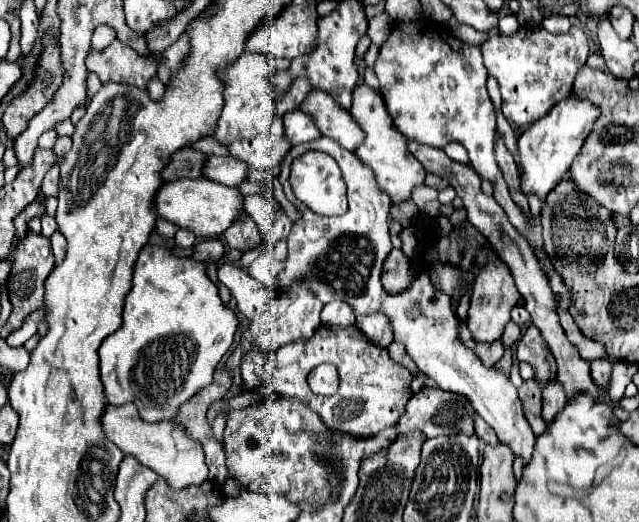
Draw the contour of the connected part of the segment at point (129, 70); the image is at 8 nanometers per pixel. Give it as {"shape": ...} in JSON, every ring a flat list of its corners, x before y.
{"shape":[[115,39,99,53,89,53,87,69,95,71,101,83,123,83,139,89,147,89,147,83,157,77,161,53,139,55,123,41]]}

